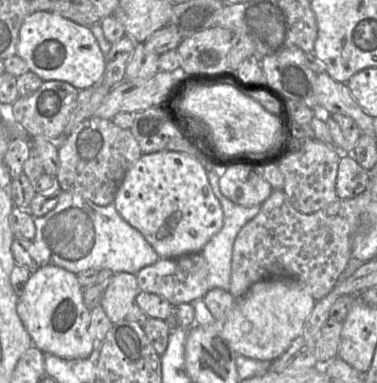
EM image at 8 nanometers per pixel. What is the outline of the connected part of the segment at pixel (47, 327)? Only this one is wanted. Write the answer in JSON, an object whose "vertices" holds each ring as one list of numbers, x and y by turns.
{"vertices":[[43,264,32,271,18,296,16,310,33,345,43,353,65,359,85,359,91,354,94,338,90,310,84,304,82,287,76,274,56,265]]}

